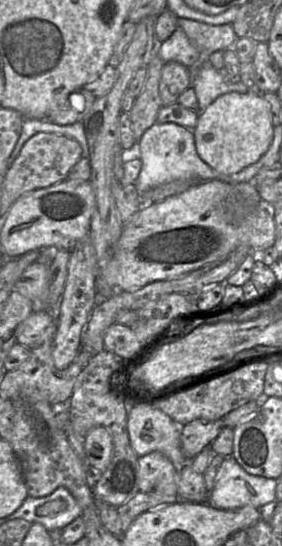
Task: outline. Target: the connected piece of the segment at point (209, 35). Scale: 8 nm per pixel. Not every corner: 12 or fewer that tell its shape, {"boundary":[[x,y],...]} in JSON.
{"boundary":[[178,18],[178,27],[206,59],[232,48],[232,24],[210,25]]}

